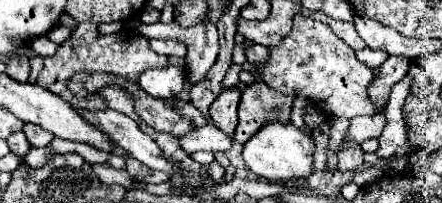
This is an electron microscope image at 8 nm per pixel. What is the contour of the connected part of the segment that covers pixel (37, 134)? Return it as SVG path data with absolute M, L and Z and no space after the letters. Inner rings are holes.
M25 124L25 126L23 126L23 132L25 132L27 140L29 140L35 148L49 146L49 142L55 138L49 130L43 130L41 126L35 126L35 124Z

